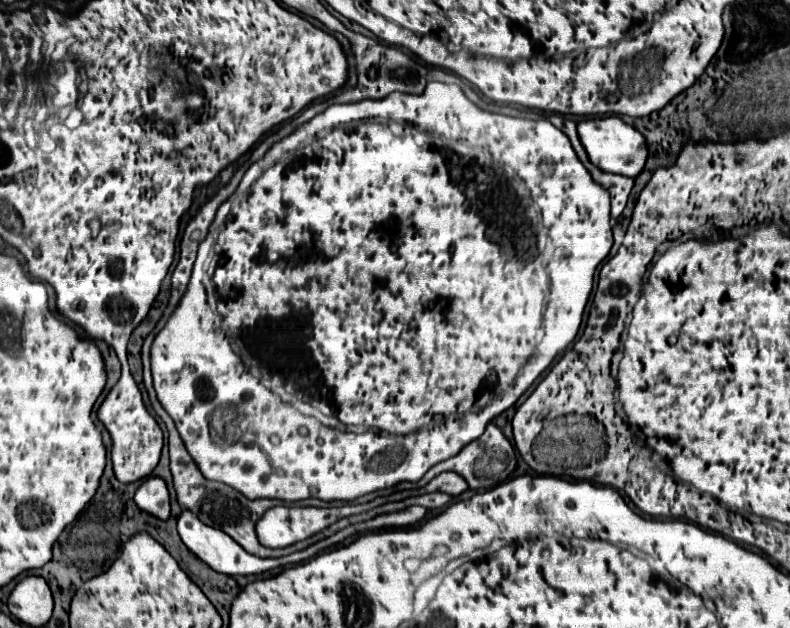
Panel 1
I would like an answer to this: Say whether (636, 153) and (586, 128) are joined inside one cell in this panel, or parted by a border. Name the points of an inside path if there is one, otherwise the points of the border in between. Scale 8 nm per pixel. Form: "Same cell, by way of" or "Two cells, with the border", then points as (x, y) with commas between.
Same cell, by way of (589, 134)

